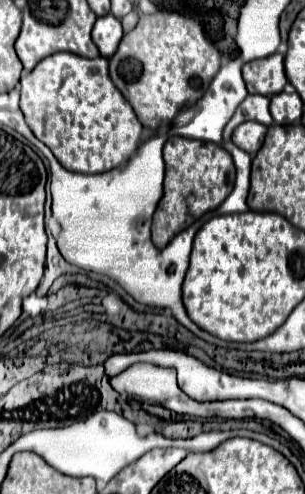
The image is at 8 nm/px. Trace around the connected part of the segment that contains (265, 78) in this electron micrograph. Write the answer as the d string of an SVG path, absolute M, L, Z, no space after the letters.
M275 53L271 57L245 63L243 79L247 83L249 93L261 93L267 97L281 93L287 83L287 77L283 71L283 55Z

